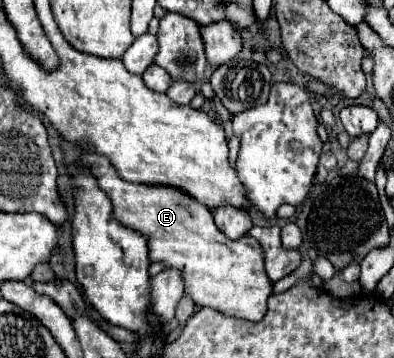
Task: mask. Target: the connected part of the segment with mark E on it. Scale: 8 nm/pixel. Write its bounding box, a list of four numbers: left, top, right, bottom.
[84,155,272,321]

